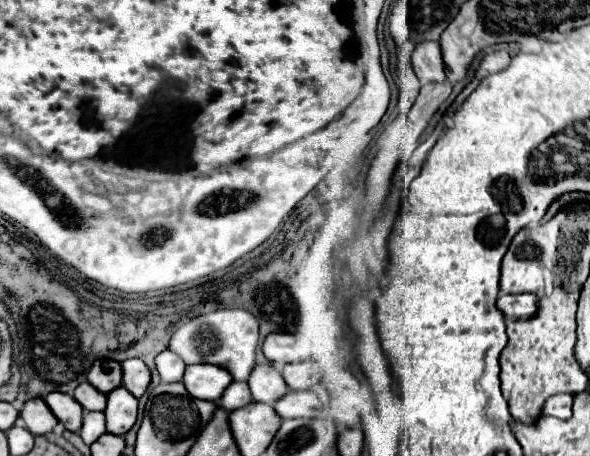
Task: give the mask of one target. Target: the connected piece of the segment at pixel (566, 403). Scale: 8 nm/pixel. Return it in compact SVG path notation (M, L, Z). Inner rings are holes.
M559 393L550 397L544 404L541 416L556 416L567 420L572 416L573 394Z

